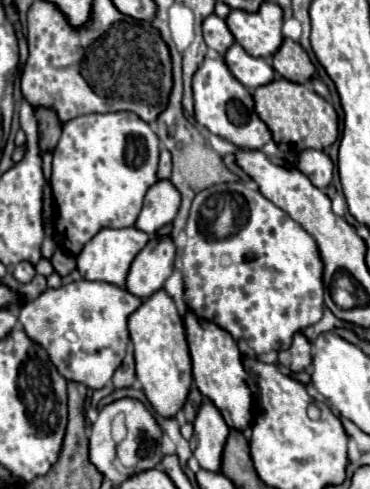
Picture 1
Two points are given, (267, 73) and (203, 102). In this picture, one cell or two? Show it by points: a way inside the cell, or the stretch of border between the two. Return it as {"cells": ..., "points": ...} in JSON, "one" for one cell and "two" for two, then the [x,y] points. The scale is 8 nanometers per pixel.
{"cells":"two","points":[[223,56],[232,75],[246,89],[252,91]]}

